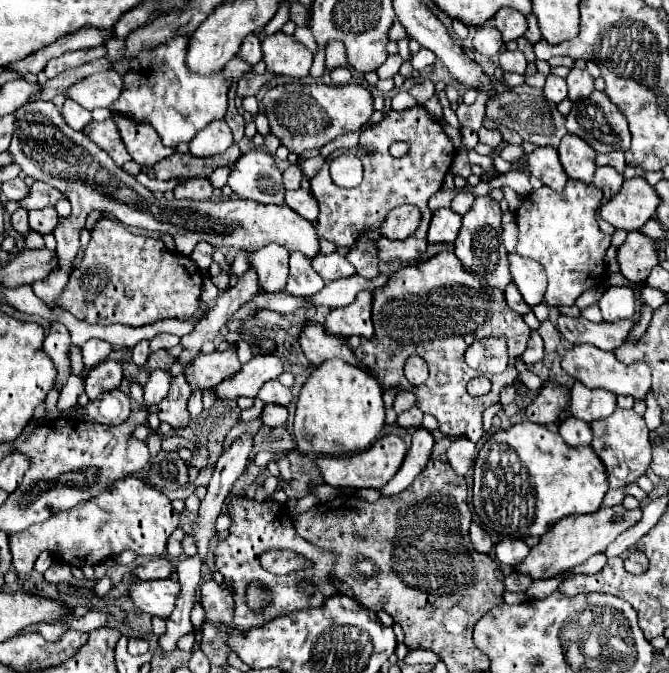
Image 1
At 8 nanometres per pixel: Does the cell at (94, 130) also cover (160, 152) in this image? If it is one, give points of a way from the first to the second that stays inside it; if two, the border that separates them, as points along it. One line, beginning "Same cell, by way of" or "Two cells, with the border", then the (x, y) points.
Two cells, with the border (112, 118), (115, 121), (115, 124), (117, 125), (118, 133), (120, 133), (122, 141), (125, 143), (127, 152), (130, 154), (130, 157), (132, 159)

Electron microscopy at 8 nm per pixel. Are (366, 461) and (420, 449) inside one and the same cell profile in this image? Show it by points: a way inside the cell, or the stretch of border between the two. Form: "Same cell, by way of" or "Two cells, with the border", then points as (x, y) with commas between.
Two cells, with the border (380, 490), (399, 471), (409, 446)

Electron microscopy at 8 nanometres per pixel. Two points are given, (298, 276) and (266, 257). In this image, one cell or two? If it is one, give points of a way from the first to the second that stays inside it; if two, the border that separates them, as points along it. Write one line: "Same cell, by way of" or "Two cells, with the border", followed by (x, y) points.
Two cells, with the border (284, 291), (285, 286), (288, 282), (290, 272), (290, 268), (288, 265), (290, 253)

